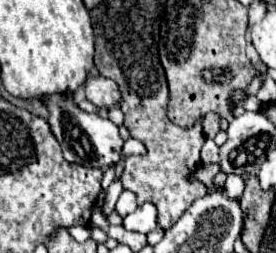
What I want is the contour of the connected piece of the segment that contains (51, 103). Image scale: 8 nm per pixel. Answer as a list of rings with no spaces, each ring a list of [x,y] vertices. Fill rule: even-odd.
[[[52,95],[44,99],[44,105],[50,111],[50,129],[56,135],[56,139],[60,141],[60,147],[64,151],[66,161],[70,163],[78,163],[84,167],[92,167],[92,169],[108,169],[108,167],[116,167],[120,161],[124,161],[126,157],[122,155],[122,147],[124,147],[124,139],[118,133],[118,127],[110,121],[110,119],[102,119],[96,113],[84,113],[80,111],[72,97],[64,99],[60,95]]]

